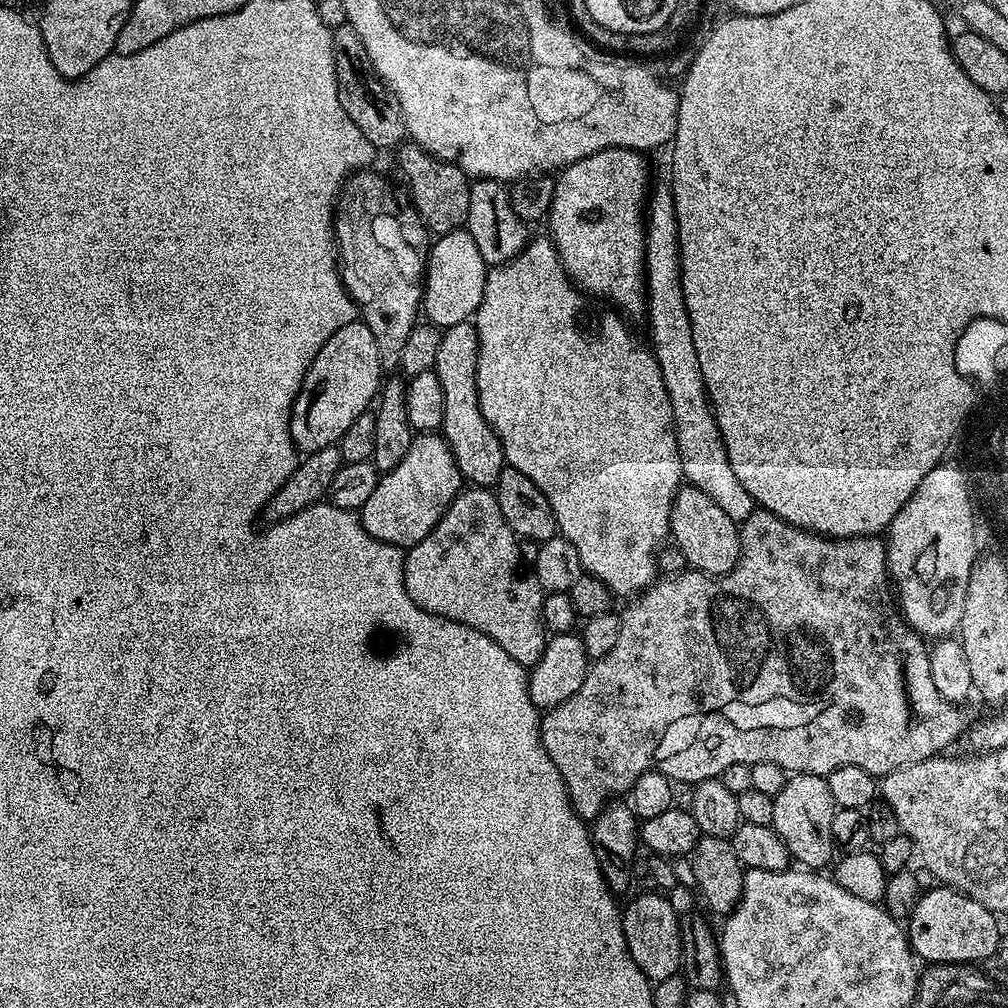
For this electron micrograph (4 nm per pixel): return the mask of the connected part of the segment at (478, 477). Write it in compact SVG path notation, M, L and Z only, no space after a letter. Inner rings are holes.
M465 322L443 329L434 371L446 398L442 435L454 454L460 475L469 485L488 488L498 482L506 461L498 434L494 434L478 406L476 371L479 345L475 323Z

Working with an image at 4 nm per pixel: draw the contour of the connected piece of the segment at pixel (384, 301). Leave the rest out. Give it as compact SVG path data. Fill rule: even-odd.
M372 170L357 171L345 183L338 197L338 207L334 212L334 239L338 245L338 267L344 291L355 300L359 319L370 326L370 334L374 334L374 342L378 342L381 369L392 374L400 368L403 347L412 328L418 324L416 315L419 317L422 312L426 248L420 244L412 244L409 248L400 245L400 235L404 232L400 220L382 221L376 228L377 248L368 244L372 236L363 228L360 203L380 208L387 196L387 186Z

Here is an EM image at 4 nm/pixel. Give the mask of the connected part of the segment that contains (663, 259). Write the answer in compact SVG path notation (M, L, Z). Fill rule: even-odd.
M668 186L653 187L646 201L644 279L646 317L648 328L652 331L650 347L656 353L656 361L662 370L666 394L670 394L684 480L691 487L702 490L702 494L706 494L706 498L710 498L710 502L714 502L724 513L730 514L732 520L743 522L754 511L754 501L742 482L738 482L734 466L730 466L724 439L716 425L716 417L712 415L712 405L704 388L702 366L698 366L698 350L694 350L694 334L690 330L690 318L682 290L678 218L672 190Z

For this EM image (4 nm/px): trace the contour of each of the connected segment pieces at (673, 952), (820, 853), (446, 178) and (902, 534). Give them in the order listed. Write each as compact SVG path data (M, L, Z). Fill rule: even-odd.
M656 890L641 891L628 905L623 905L620 921L630 958L634 958L634 966L642 970L649 982L670 978L681 971L680 917L670 906L667 895Z
M798 772L785 779L782 790L772 797L774 818L772 829L779 834L780 841L788 847L788 855L797 865L808 870L824 870L833 863L832 823L836 813L834 798L830 798L830 786L823 776Z
M411 142L405 143L399 152L400 168L408 179L408 192L421 222L435 234L463 229L470 210L470 177L458 166L431 156L425 148Z
M935 468L922 478L918 490L902 506L902 510L892 519L886 529L886 547L888 549L888 571L895 595L898 597L898 607L905 622L926 638L928 616L926 616L926 572L922 572L922 564L928 550L928 538L934 538L934 522L940 522L940 506L944 506L944 490L963 490L960 473L952 468Z

